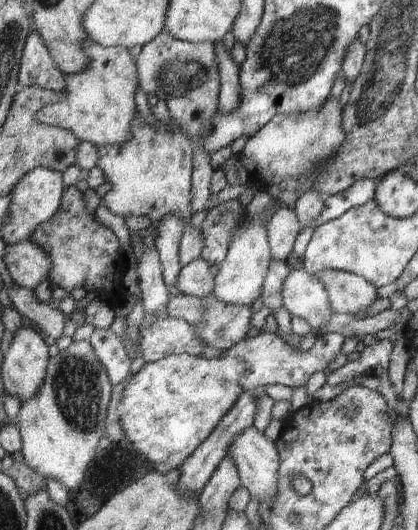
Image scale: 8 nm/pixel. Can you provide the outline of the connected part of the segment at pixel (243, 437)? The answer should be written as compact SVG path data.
M253 425L242 430L231 439L226 456L236 466L241 485L249 489L251 497L258 497L259 501L270 501L277 492L277 473L279 468L279 453L275 443L266 439Z

